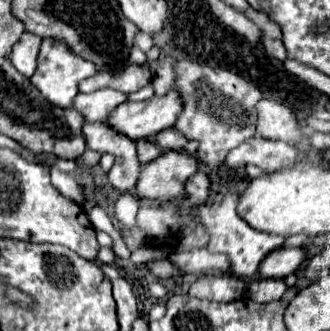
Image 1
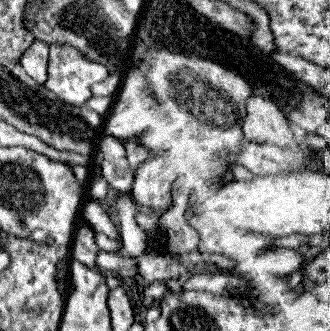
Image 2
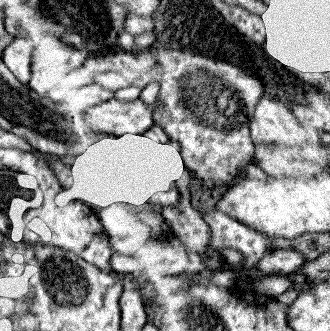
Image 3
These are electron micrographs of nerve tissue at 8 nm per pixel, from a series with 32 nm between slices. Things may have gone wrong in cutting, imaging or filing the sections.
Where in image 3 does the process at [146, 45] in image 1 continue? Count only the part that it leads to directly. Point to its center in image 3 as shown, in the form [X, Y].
[136, 24]

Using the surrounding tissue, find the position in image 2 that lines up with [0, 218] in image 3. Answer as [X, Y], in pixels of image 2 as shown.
[10, 214]

